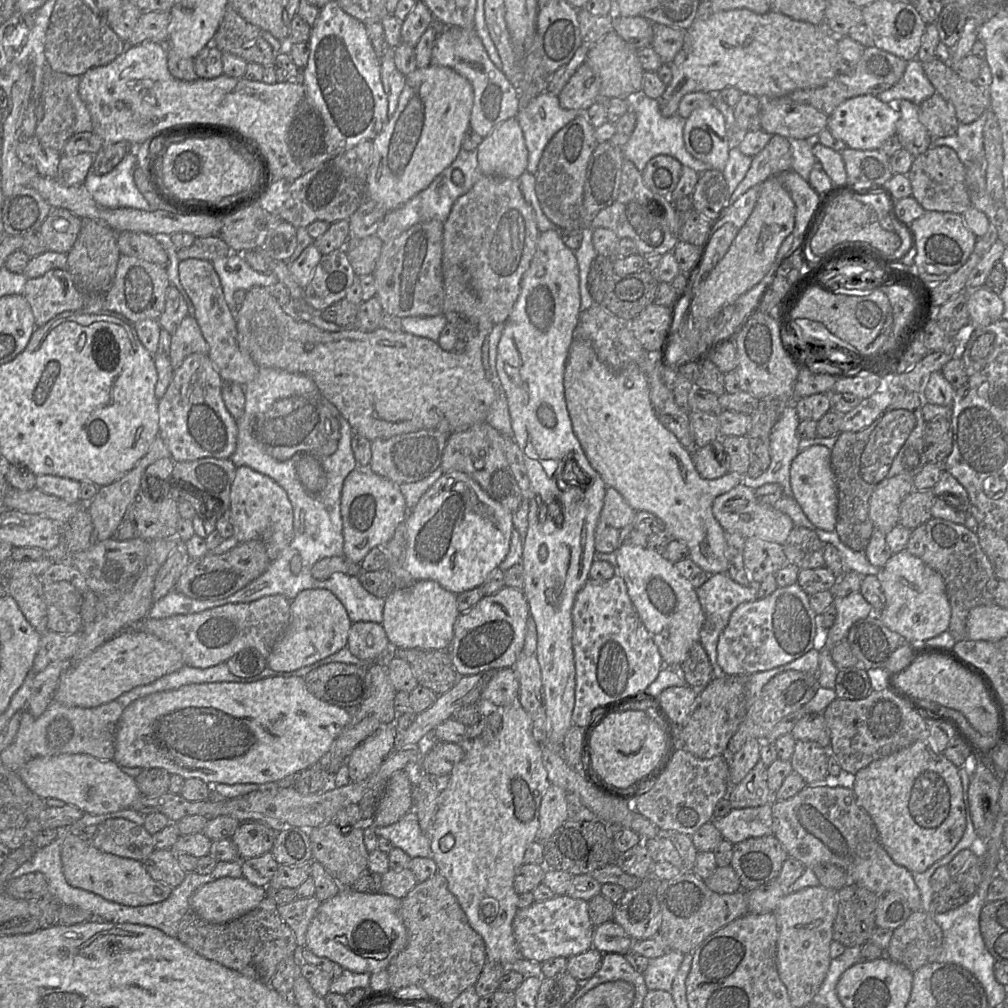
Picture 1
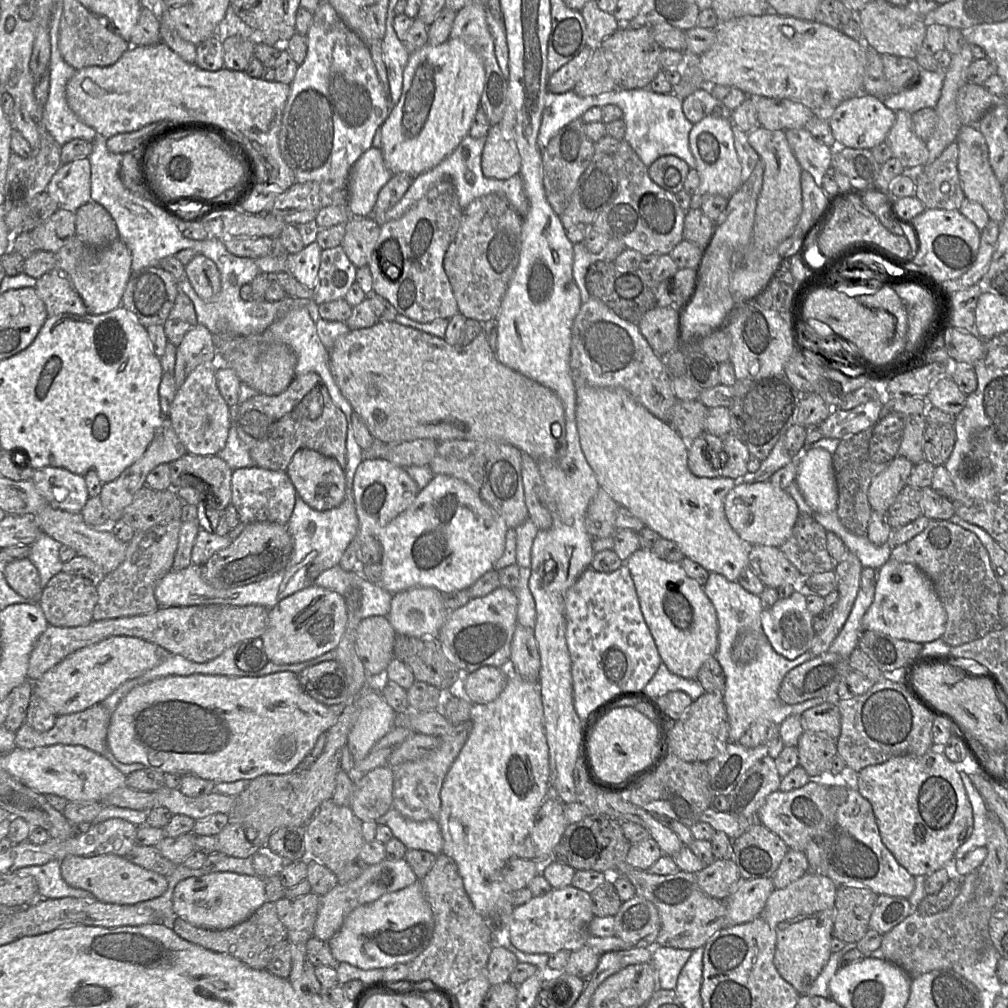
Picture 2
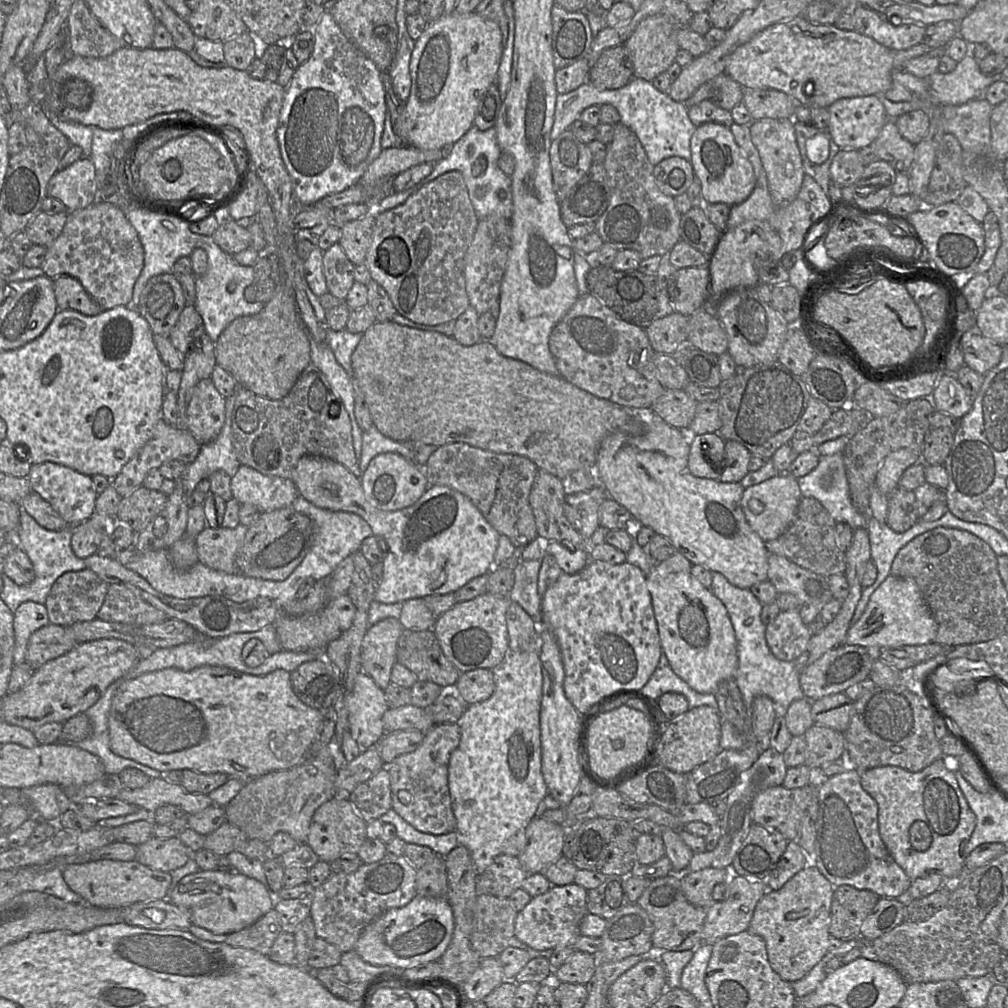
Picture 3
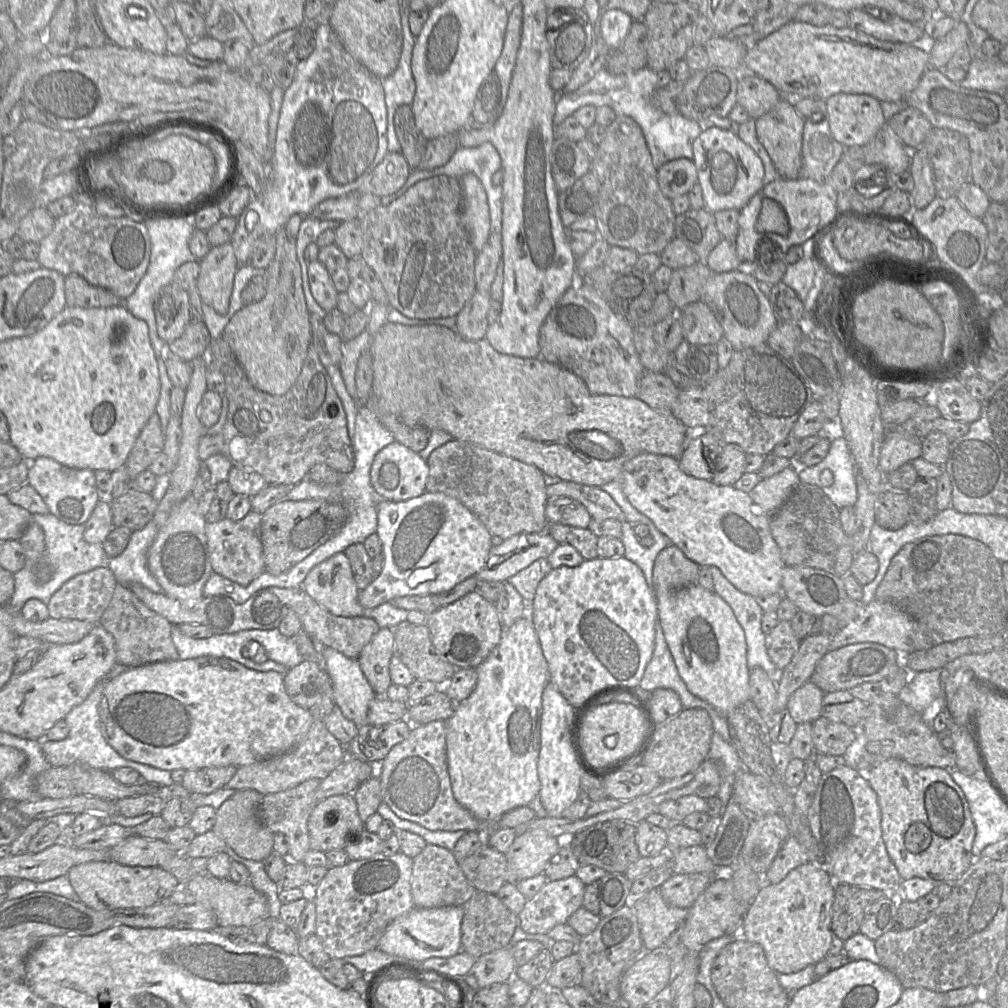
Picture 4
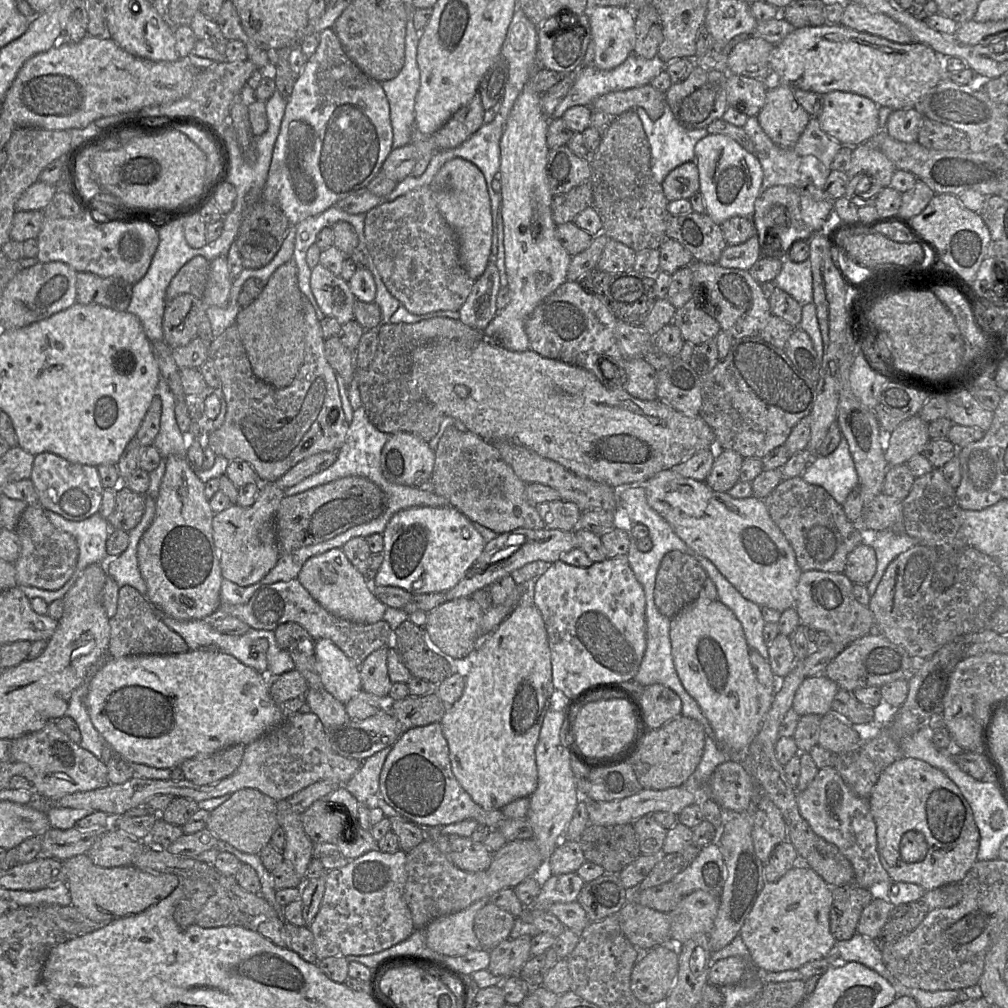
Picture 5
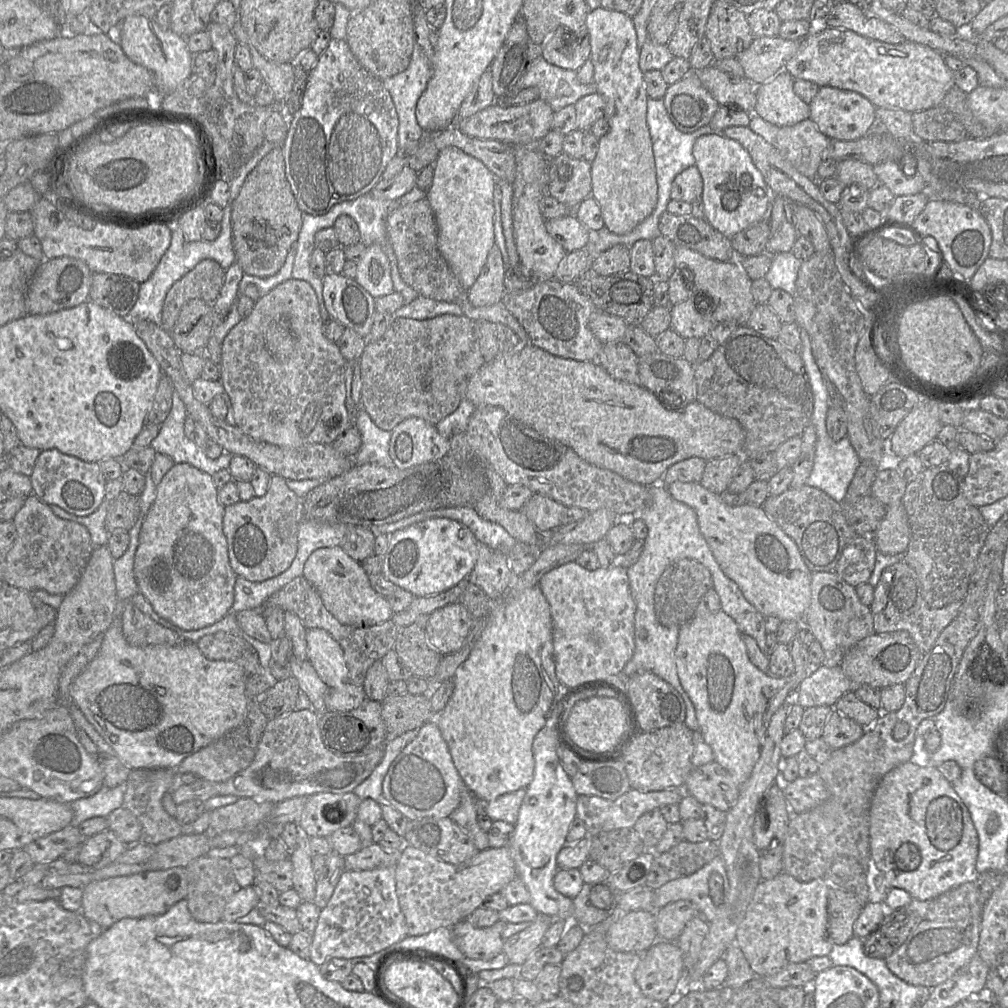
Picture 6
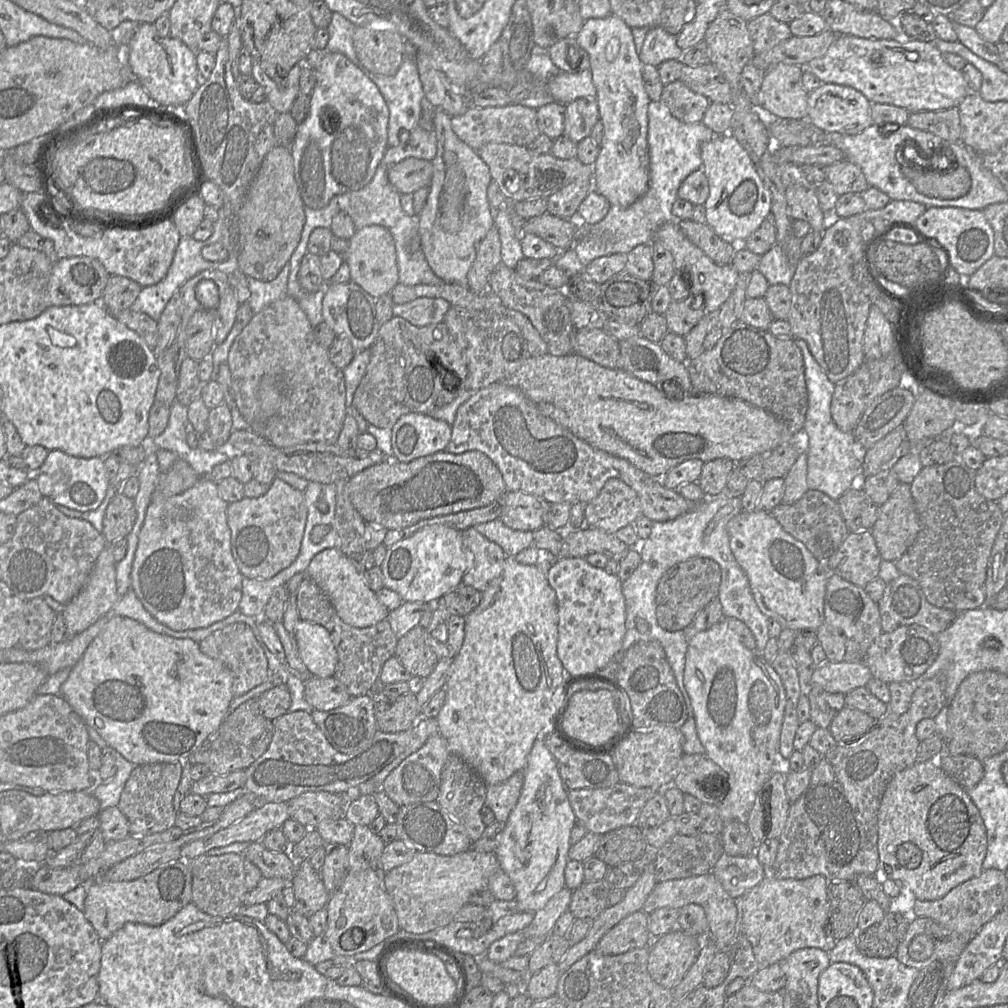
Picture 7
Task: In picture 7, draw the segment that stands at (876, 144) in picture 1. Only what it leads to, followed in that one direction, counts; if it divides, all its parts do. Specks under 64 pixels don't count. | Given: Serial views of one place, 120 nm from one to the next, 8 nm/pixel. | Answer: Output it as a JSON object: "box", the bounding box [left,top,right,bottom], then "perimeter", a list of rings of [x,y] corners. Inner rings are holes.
{"box":[807,83,873,135],"perimeter":[[[824,83],[808,94],[807,104],[807,119],[821,133],[856,135],[873,124],[869,100],[849,86]]]}

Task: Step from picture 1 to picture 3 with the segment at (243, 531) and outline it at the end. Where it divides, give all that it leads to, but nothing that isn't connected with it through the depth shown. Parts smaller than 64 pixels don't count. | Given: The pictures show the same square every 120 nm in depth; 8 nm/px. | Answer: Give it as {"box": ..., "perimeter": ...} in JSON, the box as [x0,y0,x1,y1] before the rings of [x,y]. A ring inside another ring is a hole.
{"box":[231,466,299,513],"perimeter":[[[240,466],[231,478],[231,491],[240,504],[254,505],[260,513],[291,507],[299,496],[291,479],[267,476],[249,466]]]}

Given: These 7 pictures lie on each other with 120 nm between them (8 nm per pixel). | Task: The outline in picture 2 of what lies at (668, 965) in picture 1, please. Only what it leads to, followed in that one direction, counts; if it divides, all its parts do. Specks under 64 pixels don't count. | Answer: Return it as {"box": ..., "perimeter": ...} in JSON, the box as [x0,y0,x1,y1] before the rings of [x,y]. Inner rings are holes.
{"box":[651,946,692,991],"perimeter":[[[655,946],[651,953],[651,963],[658,973],[658,989],[675,991],[679,974],[692,951]]]}

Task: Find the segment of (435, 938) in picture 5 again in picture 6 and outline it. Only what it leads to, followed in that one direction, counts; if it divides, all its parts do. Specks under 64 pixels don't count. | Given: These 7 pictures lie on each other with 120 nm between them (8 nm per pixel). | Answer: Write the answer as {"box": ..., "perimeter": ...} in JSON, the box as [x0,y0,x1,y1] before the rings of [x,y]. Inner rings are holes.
{"box":[452,919,506,960],"perimeter":[[[466,919],[452,927],[454,941],[465,957],[488,960],[502,952],[501,933],[506,922],[498,921],[492,927],[477,928]]]}

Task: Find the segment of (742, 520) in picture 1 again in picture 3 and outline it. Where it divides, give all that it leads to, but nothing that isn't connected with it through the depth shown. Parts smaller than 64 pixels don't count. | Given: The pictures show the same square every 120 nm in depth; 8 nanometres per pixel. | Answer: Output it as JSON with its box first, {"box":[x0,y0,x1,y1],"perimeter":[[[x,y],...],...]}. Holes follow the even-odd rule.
{"box":[741,473,802,542],"perimeter":[[[779,473],[759,484],[745,488],[741,507],[751,529],[767,542],[778,538],[787,530],[795,518],[802,497],[797,478]]]}

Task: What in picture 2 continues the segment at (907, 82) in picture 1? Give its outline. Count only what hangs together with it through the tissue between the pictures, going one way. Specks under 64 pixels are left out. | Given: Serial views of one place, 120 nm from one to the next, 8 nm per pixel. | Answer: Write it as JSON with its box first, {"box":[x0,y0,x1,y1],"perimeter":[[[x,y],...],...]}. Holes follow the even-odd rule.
{"box":[884,68,945,114],"perimeter":[[[920,68],[918,81],[899,93],[885,97],[884,105],[892,111],[905,110],[910,114],[923,108],[935,108],[941,95],[945,69],[926,71]]]}

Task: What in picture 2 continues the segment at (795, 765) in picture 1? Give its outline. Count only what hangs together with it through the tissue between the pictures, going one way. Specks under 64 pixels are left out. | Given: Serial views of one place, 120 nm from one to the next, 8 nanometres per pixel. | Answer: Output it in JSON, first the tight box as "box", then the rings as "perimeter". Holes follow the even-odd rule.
{"box":[798,731,837,778],"perimeter":[[[804,731],[798,744],[798,766],[805,769],[810,778],[830,771],[833,758],[837,755],[837,740],[826,734]]]}

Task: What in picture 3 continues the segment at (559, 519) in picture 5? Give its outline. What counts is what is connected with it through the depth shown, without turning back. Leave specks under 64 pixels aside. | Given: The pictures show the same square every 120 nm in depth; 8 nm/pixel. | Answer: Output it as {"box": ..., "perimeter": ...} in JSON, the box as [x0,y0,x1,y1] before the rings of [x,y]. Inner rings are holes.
{"box":[564,484,607,539],"perimeter":[[[601,484],[589,491],[565,494],[564,514],[570,524],[584,538],[590,539],[600,526],[598,510],[607,497]]]}

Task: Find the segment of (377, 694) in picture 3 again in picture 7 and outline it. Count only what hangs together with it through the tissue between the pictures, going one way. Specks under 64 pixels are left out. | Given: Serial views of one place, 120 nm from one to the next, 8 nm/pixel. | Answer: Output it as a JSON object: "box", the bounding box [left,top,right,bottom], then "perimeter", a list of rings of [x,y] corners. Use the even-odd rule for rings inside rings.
{"box":[294,620,338,677],"perimeter":[[[299,620],[294,637],[301,660],[311,676],[332,677],[338,662],[338,654],[328,630],[322,625]]]}

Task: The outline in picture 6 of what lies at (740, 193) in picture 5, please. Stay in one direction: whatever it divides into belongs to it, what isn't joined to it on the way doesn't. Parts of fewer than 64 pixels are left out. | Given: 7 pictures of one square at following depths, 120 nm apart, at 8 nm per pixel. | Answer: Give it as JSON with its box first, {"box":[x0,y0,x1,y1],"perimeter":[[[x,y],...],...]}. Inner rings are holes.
{"box":[693,132,773,239],"perimeter":[[[714,132],[699,137],[693,145],[695,166],[703,179],[702,201],[705,219],[717,231],[728,239],[762,219],[769,220],[769,209],[773,200],[773,192],[767,186],[762,173],[754,165],[750,154],[736,140],[730,139],[722,132]]]}

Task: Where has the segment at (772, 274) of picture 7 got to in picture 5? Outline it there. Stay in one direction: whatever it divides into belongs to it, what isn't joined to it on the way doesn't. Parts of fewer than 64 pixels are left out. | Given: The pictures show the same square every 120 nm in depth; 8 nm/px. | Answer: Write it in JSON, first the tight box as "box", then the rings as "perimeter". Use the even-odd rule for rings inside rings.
{"box":[771,256,813,306],"perimeter":[[[786,256],[782,260],[780,273],[771,282],[791,295],[801,306],[813,302],[813,278],[809,258],[803,262],[793,262]]]}

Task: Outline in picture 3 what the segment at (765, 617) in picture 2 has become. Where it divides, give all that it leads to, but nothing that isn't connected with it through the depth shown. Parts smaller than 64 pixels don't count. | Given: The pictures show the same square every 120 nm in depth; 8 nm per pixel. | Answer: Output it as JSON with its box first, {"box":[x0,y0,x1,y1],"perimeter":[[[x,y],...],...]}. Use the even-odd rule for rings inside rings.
{"box":[766,608,811,661],"perimeter":[[[798,608],[780,611],[777,617],[766,625],[766,642],[776,658],[795,661],[806,649],[811,638],[808,626],[802,621]]]}

